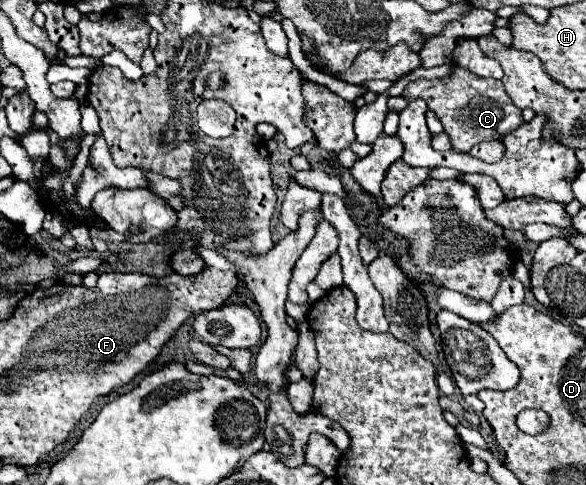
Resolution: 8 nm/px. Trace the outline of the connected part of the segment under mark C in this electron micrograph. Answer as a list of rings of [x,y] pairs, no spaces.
[[[452,64],[452,74],[446,78],[418,78],[410,82],[402,96],[408,102],[422,98],[428,104],[428,108],[442,122],[444,132],[450,136],[452,148],[456,152],[470,152],[472,146],[484,140],[502,140],[504,134],[514,132],[524,124],[522,112],[512,104],[512,98],[504,92],[500,80],[472,76],[472,72],[460,68],[458,64]]]

